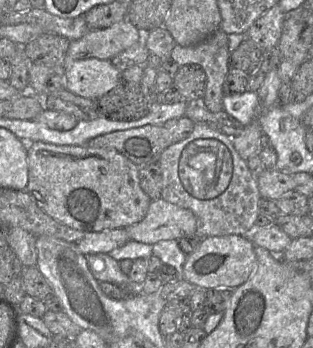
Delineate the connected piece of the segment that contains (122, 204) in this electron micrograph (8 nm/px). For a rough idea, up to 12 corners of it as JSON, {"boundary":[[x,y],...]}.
{"boundary":[[27,143],[25,191],[79,231],[147,214],[108,147]]}

